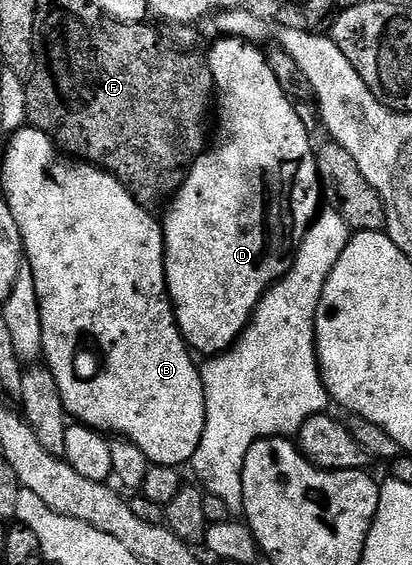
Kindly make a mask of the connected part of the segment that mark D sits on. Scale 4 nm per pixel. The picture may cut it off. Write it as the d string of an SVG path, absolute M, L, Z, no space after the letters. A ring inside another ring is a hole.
M225 35L217 38L219 41L210 49L208 64L214 76L214 87L216 90L216 121L218 117L218 134L213 134L212 144L205 153L199 154L190 166L190 174L186 176L186 182L179 187L165 210L166 218L161 218L162 238L166 241L166 290L170 292L170 304L174 307L174 318L182 332L182 338L195 354L209 359L217 357L218 354L226 352L238 336L246 330L246 324L254 314L254 308L260 303L270 286L275 285L287 271L292 267L294 256L302 246L302 240L310 227L310 222L318 216L320 204L324 197L324 186L318 175L318 158L315 146L310 146L310 133L302 122L300 114L294 110L295 102L276 83L276 75L272 75L272 67L268 67L266 53L257 44L244 41L240 37L227 37Z

